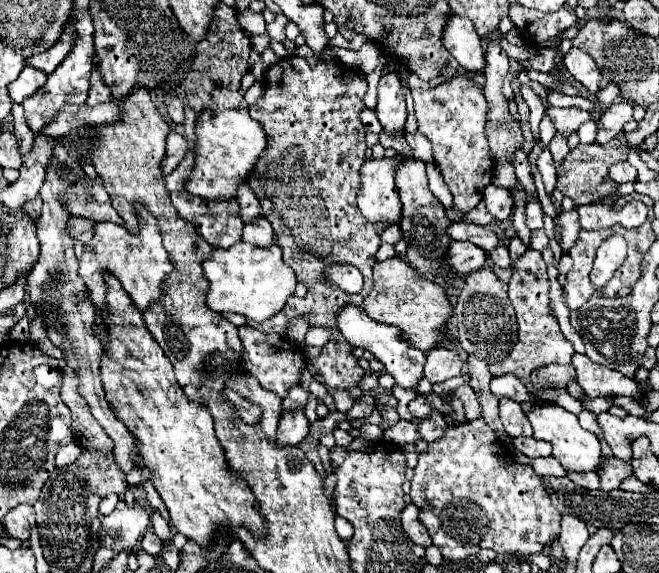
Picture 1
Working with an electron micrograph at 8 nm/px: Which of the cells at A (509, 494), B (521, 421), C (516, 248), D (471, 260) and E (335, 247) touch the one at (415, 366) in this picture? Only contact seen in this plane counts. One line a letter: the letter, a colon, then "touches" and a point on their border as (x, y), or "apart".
A: apart
B: apart
C: apart
D: apart
E: touches (339, 328)

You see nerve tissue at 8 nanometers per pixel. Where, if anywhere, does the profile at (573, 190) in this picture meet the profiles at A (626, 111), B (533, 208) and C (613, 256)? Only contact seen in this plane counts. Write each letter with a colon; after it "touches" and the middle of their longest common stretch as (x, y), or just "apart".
A: touches (608, 141)
B: apart
C: apart

